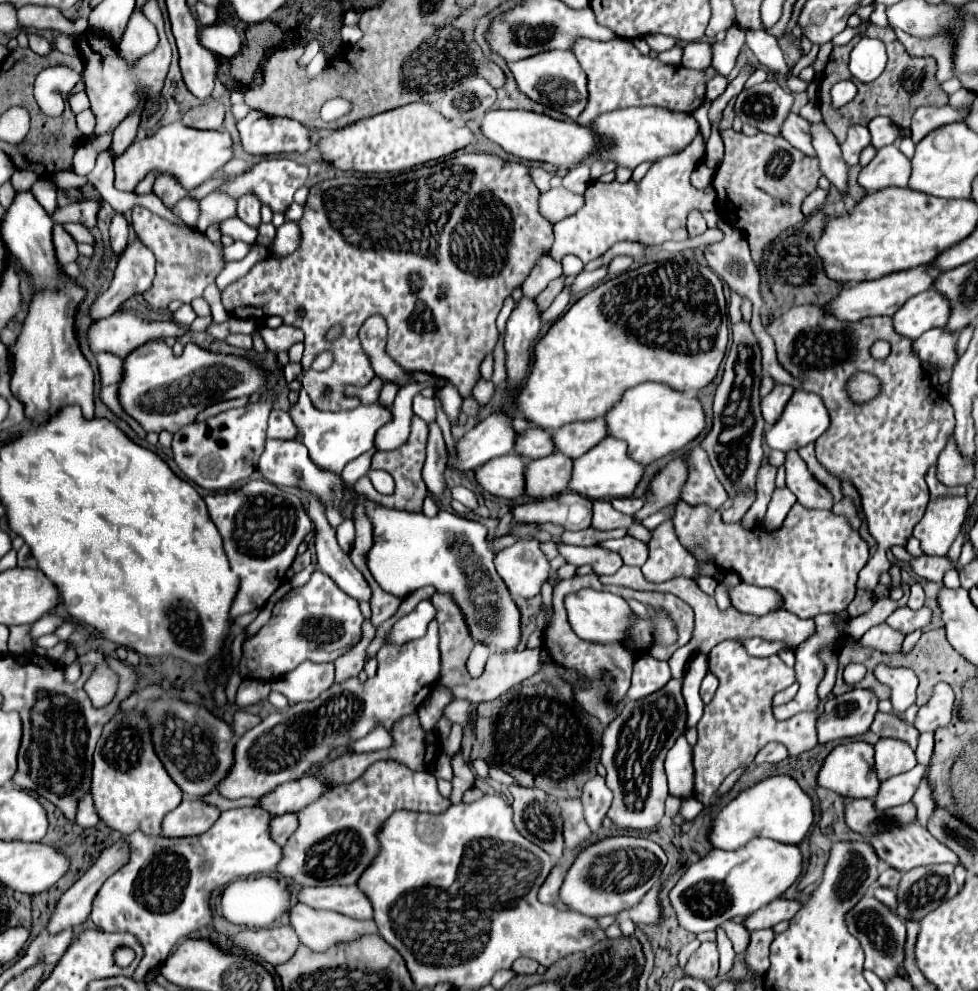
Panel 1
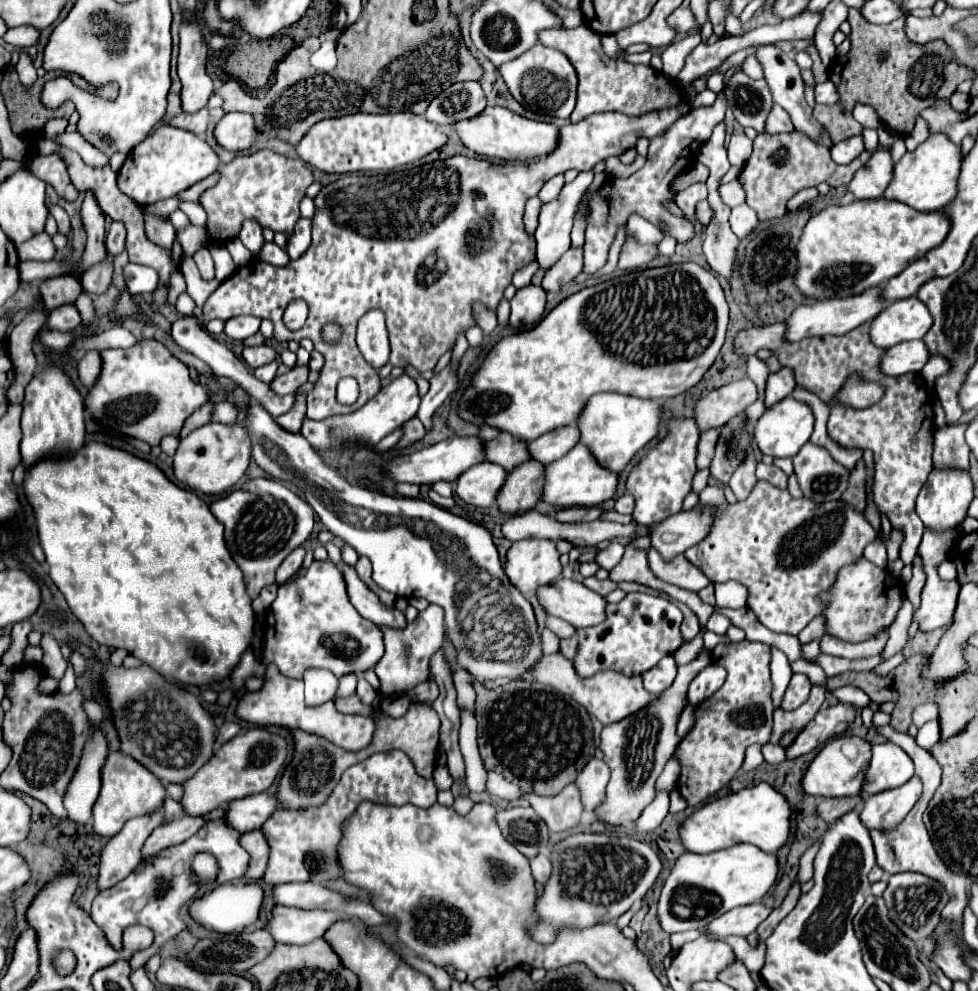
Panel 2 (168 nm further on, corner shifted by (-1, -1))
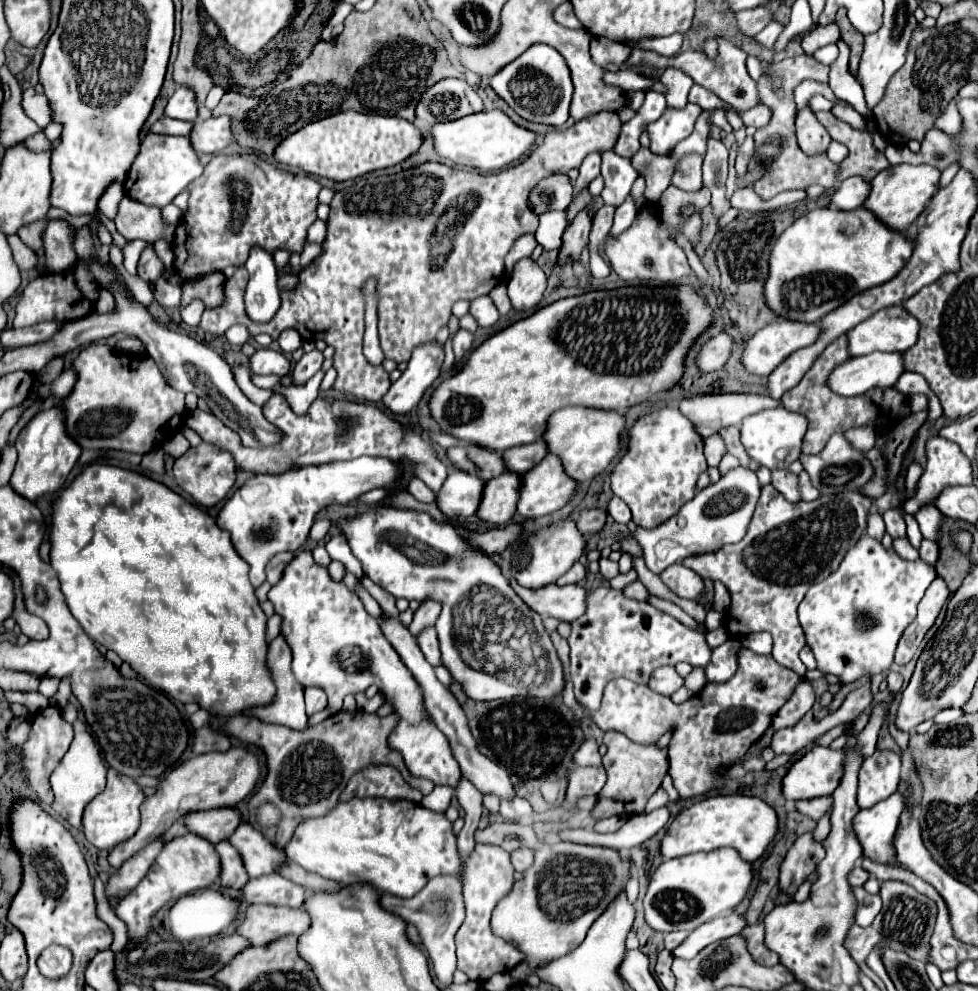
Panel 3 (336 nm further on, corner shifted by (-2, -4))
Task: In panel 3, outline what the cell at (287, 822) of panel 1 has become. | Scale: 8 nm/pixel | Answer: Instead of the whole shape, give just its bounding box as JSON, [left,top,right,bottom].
[215,842,247,890]

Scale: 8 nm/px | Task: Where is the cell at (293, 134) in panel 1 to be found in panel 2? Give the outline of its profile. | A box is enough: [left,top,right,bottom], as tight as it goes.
[214,113,260,151]

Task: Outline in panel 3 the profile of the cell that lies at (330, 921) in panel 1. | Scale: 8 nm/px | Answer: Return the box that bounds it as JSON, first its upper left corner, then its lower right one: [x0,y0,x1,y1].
[235,904,309,946]

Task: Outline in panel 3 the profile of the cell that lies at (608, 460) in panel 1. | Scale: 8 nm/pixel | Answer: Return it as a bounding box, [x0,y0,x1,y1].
[515,454,577,518]

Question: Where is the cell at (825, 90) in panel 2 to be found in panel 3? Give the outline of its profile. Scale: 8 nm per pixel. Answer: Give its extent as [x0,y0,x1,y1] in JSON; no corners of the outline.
[833,104,865,130]

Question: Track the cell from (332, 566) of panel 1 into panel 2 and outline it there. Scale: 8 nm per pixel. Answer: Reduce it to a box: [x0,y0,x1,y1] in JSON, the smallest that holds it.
[338,563,406,629]

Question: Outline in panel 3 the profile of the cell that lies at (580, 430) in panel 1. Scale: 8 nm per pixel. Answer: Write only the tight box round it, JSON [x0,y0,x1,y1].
[501,440,547,474]

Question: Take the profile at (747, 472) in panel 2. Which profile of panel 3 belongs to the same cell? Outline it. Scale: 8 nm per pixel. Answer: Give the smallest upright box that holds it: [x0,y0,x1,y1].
[719,426,751,466]

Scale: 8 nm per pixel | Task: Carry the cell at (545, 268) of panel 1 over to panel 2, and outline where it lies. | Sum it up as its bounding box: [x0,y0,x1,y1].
[536,171,594,271]

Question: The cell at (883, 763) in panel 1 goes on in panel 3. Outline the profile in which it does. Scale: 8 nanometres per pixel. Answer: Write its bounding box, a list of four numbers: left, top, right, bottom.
[857,750,901,808]

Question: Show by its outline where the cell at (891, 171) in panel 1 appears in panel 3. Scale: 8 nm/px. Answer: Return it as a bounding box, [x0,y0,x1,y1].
[831,178,869,210]

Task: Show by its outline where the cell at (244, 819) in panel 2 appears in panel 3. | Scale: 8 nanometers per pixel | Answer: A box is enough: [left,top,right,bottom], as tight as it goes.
[183,808,241,844]

